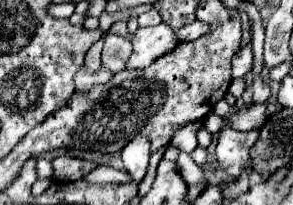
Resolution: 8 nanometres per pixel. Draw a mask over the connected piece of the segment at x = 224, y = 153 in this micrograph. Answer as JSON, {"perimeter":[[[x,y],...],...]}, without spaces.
{"perimeter":[[[223,127],[219,131],[219,145],[217,145],[217,157],[221,167],[231,179],[237,179],[243,165],[249,163],[249,149],[257,141],[259,129],[249,133],[239,133],[231,127]]]}

